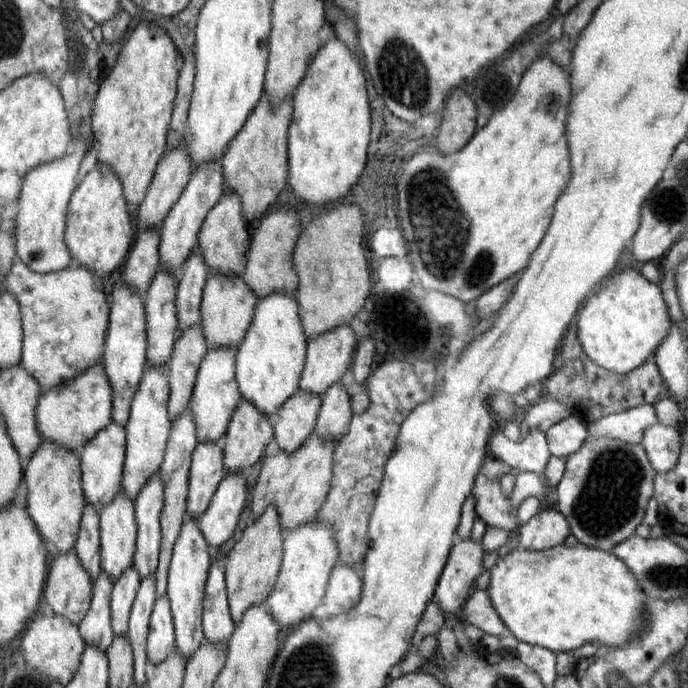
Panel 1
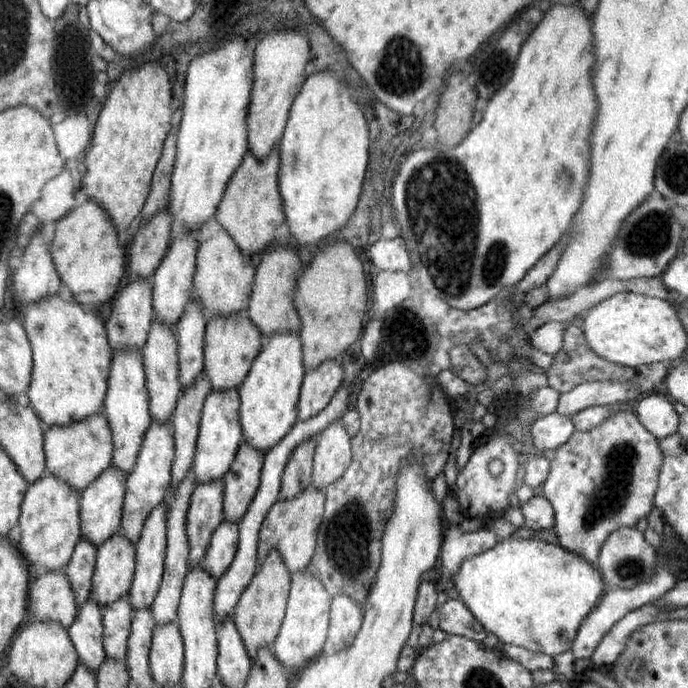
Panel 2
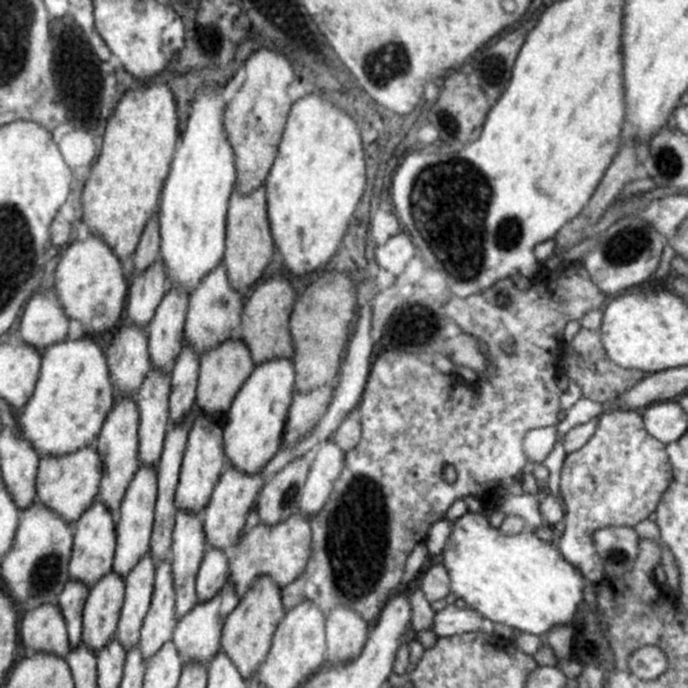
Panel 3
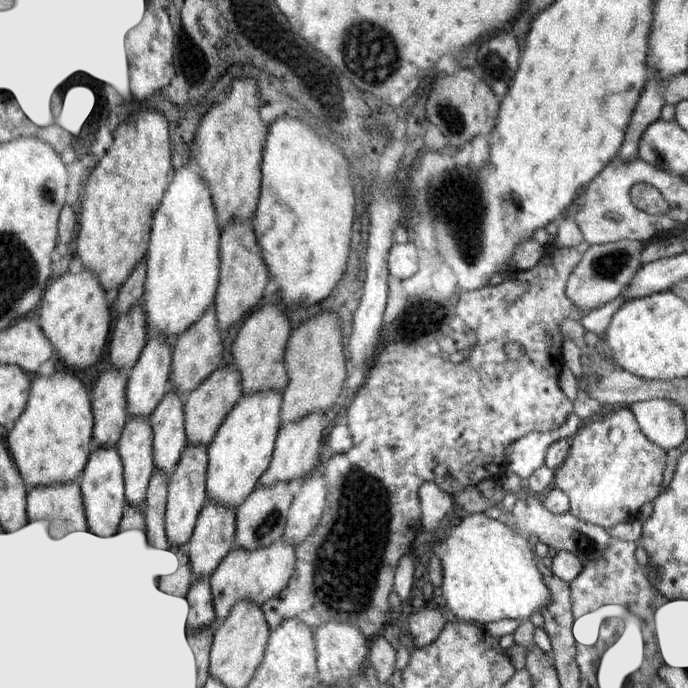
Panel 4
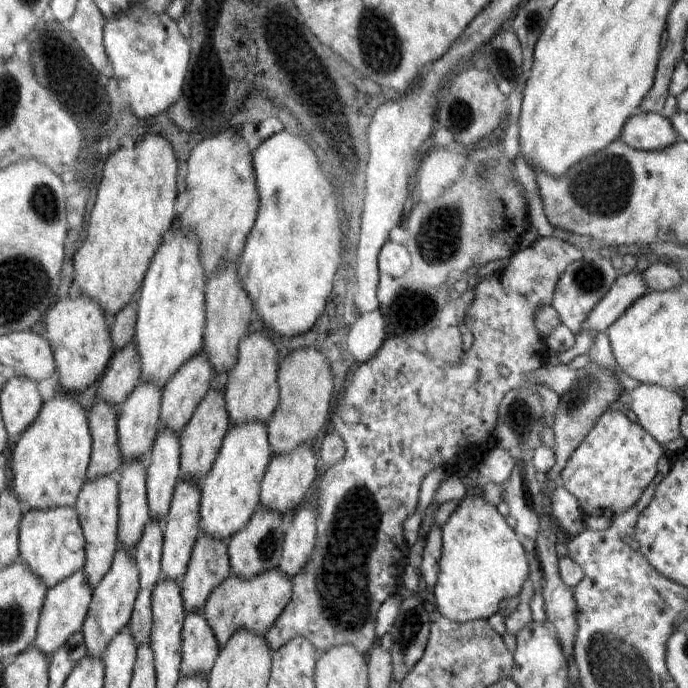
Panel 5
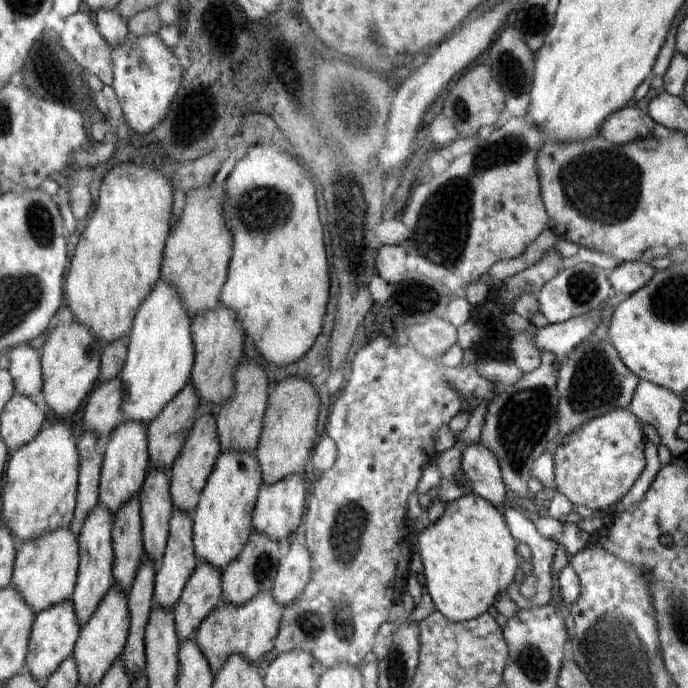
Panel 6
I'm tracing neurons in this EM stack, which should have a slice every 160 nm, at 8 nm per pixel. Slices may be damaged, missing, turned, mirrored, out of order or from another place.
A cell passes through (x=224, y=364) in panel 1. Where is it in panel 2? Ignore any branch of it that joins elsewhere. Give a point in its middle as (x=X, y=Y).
(x=221, y=434)

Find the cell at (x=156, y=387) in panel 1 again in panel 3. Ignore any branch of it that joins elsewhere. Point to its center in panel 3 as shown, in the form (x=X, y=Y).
(x=135, y=525)

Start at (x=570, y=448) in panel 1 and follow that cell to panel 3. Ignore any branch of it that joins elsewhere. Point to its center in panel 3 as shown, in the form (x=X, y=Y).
(x=539, y=443)

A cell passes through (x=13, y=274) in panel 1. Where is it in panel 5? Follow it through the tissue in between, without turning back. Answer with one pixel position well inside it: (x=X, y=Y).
(x=49, y=465)

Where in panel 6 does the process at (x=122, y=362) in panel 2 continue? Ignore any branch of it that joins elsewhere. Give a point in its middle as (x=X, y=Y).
(x=97, y=539)

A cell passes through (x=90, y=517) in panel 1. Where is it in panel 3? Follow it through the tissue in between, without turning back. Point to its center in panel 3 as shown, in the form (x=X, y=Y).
(x=75, y=594)

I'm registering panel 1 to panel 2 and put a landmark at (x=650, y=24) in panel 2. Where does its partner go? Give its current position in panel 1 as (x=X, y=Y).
(x=652, y=40)

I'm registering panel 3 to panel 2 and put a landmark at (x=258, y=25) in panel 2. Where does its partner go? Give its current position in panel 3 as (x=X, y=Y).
(x=259, y=16)

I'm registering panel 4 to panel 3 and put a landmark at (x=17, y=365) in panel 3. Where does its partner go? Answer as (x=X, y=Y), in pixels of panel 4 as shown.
(x=6, y=371)

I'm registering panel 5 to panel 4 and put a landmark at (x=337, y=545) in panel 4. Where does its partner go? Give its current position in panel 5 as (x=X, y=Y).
(x=341, y=549)

